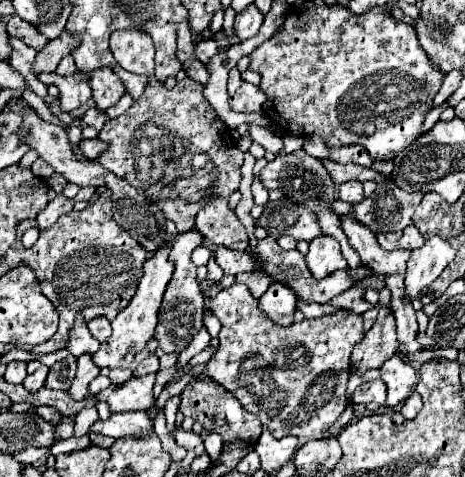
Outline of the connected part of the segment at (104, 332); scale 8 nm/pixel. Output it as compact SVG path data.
M103 316L90 320L87 327L91 335L100 343L103 343L112 333L110 321Z

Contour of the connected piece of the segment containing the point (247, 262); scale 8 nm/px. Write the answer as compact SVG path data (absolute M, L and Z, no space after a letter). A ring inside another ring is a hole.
M219 246L215 252L215 260L223 268L225 274L233 274L233 276L239 272L255 270L255 262L251 260L251 254L247 250L239 252L239 250L229 250L229 248Z

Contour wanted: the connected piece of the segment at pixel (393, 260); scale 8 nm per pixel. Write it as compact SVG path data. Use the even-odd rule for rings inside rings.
M341 216L341 230L345 232L351 248L361 256L361 262L371 266L375 274L405 274L405 264L411 256L409 250L383 250L375 234L353 216Z

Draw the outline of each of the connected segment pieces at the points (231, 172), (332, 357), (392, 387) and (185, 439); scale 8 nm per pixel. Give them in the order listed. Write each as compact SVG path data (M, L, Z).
M149 78L141 98L133 100L133 106L125 114L109 120L97 138L109 144L109 150L99 156L99 162L117 178L131 182L139 194L145 194L145 198L163 208L165 218L175 222L179 232L193 228L199 206L211 198L229 198L241 182L241 164L245 156L237 148L231 130L225 126L225 122L219 120L217 112L205 100L203 86L191 78L179 80L173 90L167 90L155 78Z
M233 284L223 288L217 296L211 298L211 306L215 316L221 320L223 328L219 332L219 350L207 362L201 374L193 374L193 378L211 376L213 382L221 384L231 394L237 394L237 400L245 410L255 414L265 430L269 430L277 440L293 434L301 442L303 440L319 440L329 436L329 426L335 424L339 414L347 406L347 378L349 378L349 356L357 342L363 340L363 316L353 312L335 312L327 316L319 316L313 320L295 322L293 326L279 326L263 310L259 310L259 300L251 296L247 286Z
M395 354L393 358L389 358L383 364L383 368L381 368L381 380L389 388L389 396L387 396L385 406L387 408L397 408L415 390L417 374L415 374L415 368L409 362L401 360L401 356Z
M179 424L173 428L173 436L177 440L179 446L187 448L187 450L193 450L197 454L201 454L205 448L203 448L203 440L199 434L195 434L193 430L183 430Z

